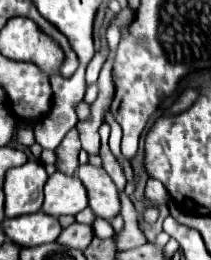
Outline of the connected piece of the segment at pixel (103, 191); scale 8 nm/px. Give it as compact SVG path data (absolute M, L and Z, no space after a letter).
M92 164L78 166L76 176L88 190L88 206L98 218L112 220L120 214L120 198L114 180L106 174L104 168L94 168Z

